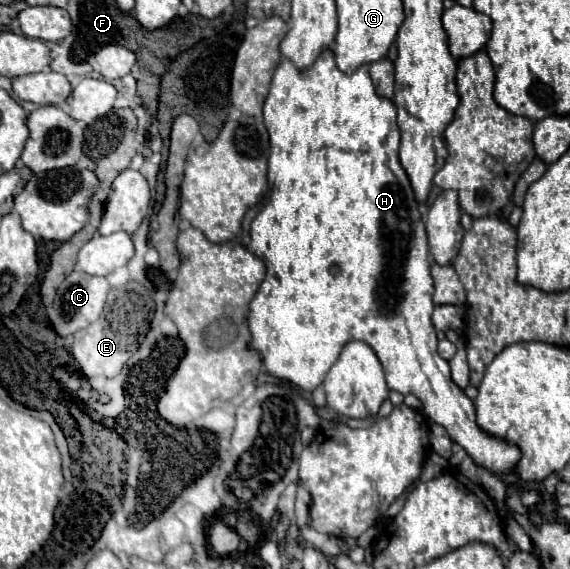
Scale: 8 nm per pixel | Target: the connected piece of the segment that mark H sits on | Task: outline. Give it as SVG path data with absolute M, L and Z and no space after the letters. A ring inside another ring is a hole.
M325 50L317 62L299 72L289 60L281 60L279 68L275 70L275 76L271 80L271 88L269 94L265 98L265 106L263 106L263 114L265 114L265 126L269 132L269 196L267 202L257 210L251 226L249 226L249 234L251 234L251 248L253 252L263 260L265 258L265 280L261 282L255 298L249 304L249 316L247 316L247 324L249 324L249 332L251 332L251 342L249 346L253 350L257 350L261 354L261 362L263 368L279 378L279 380L287 380L295 386L299 386L305 392L313 392L317 386L321 386L321 382L325 380L325 374L329 372L329 368L333 366L333 362L337 362L341 350L345 348L345 344L353 342L353 340L361 340L367 346L373 348L373 352L377 354L385 378L387 378L387 386L395 392L401 394L415 394L425 408L425 416L431 422L437 422L439 426L443 426L447 430L447 434L461 444L467 454L475 460L475 464L497 472L505 482L517 482L517 474L513 472L513 466L517 464L517 460L521 458L521 452L517 446L507 444L499 438L493 438L489 434L485 434L477 424L475 424L475 406L473 402L463 394L463 390L459 390L455 386L455 382L451 380L449 374L449 362L443 360L437 354L437 336L435 336L435 328L431 324L431 312L433 312L433 280L429 276L429 248L427 248L427 234L425 234L425 226L421 220L421 212L419 212L419 202L415 198L415 192L411 188L411 182L407 178L407 172L403 170L401 162L399 162L399 126L397 126L397 111L393 102L387 98L377 96L373 82L369 78L369 68L361 66L357 72L353 72L351 76L343 74L337 70L335 60L333 60L333 52Z

